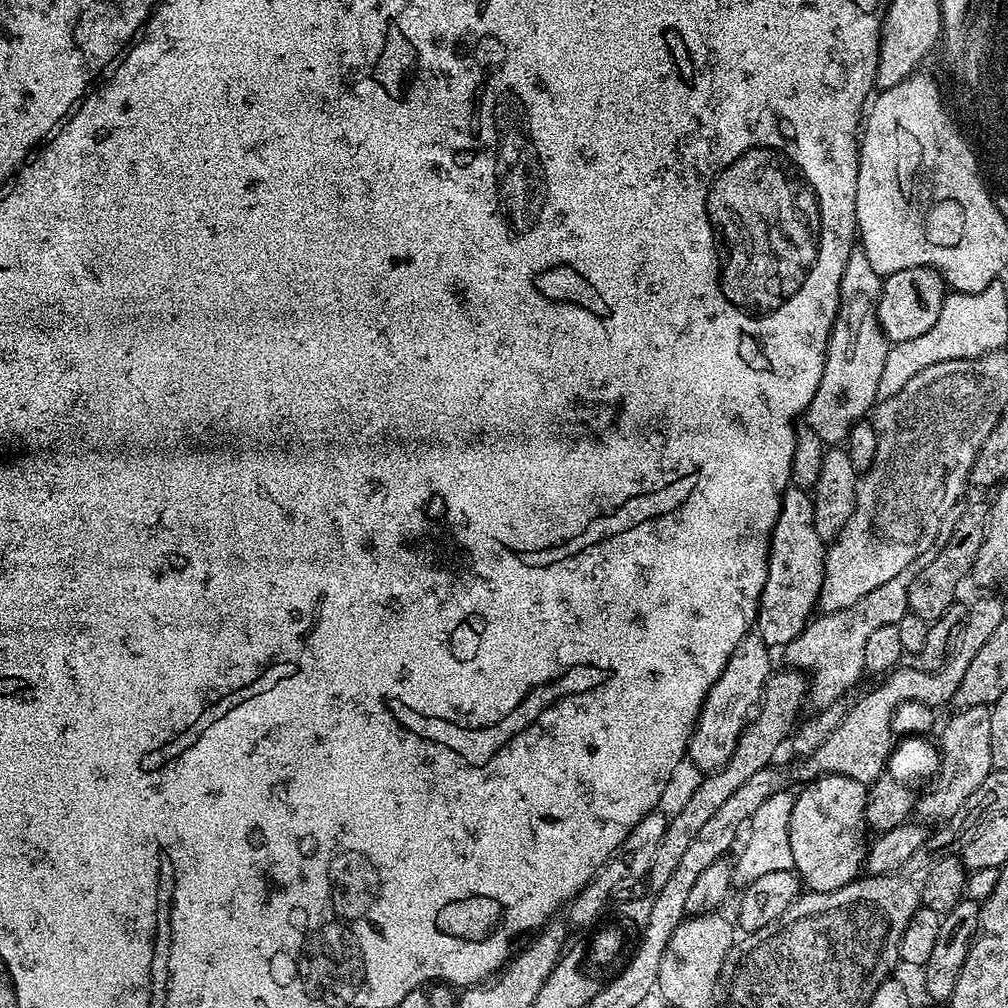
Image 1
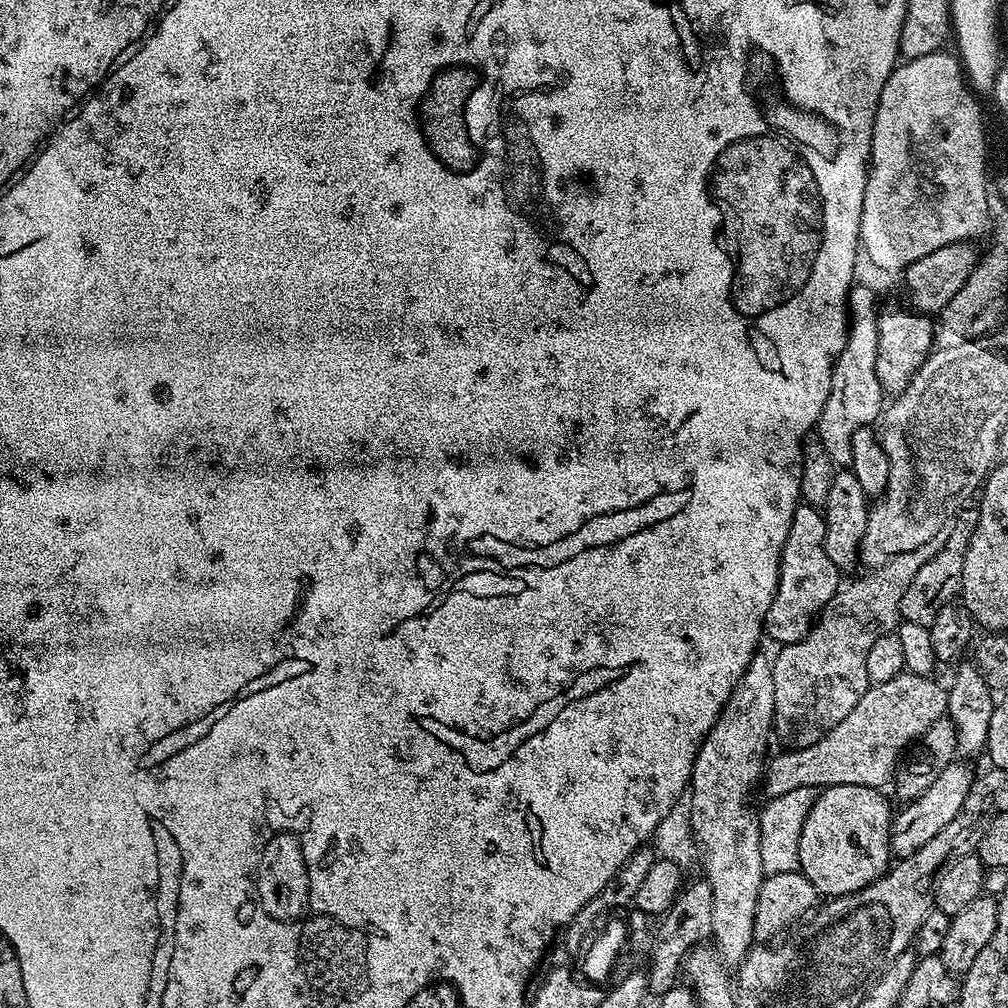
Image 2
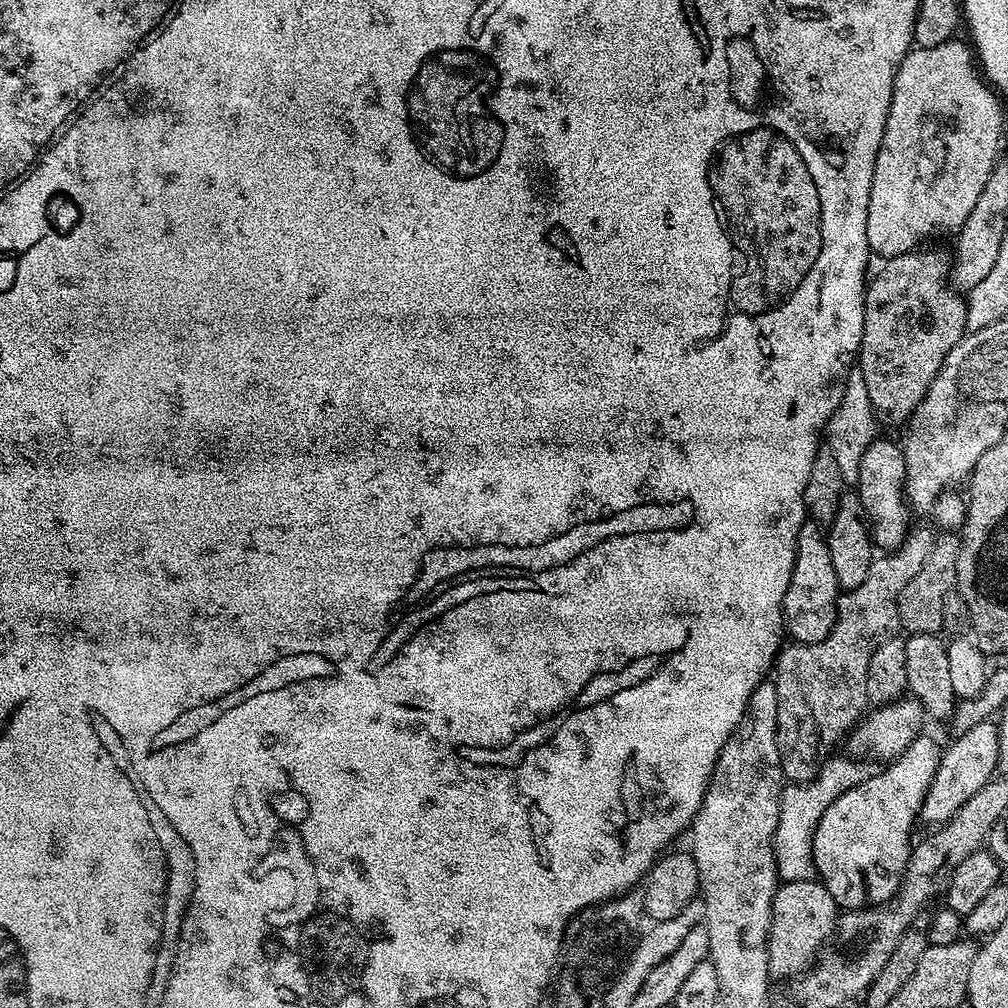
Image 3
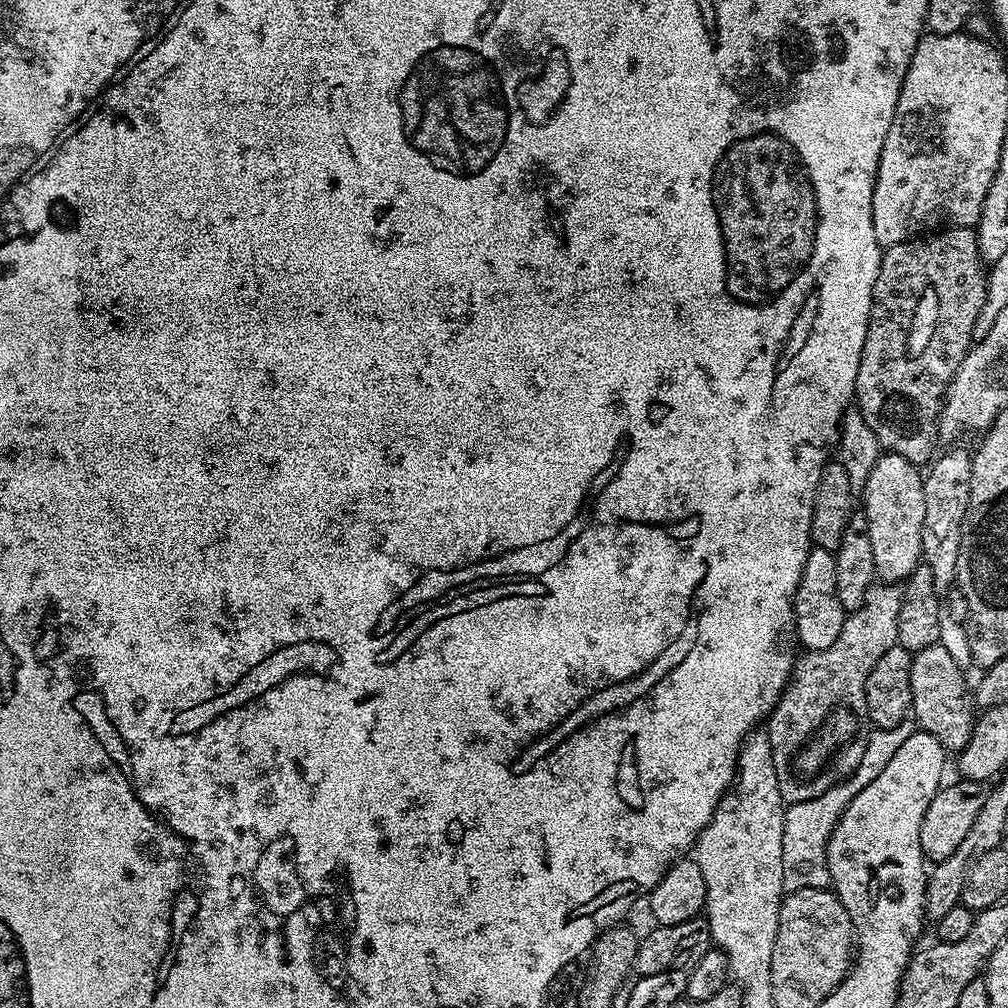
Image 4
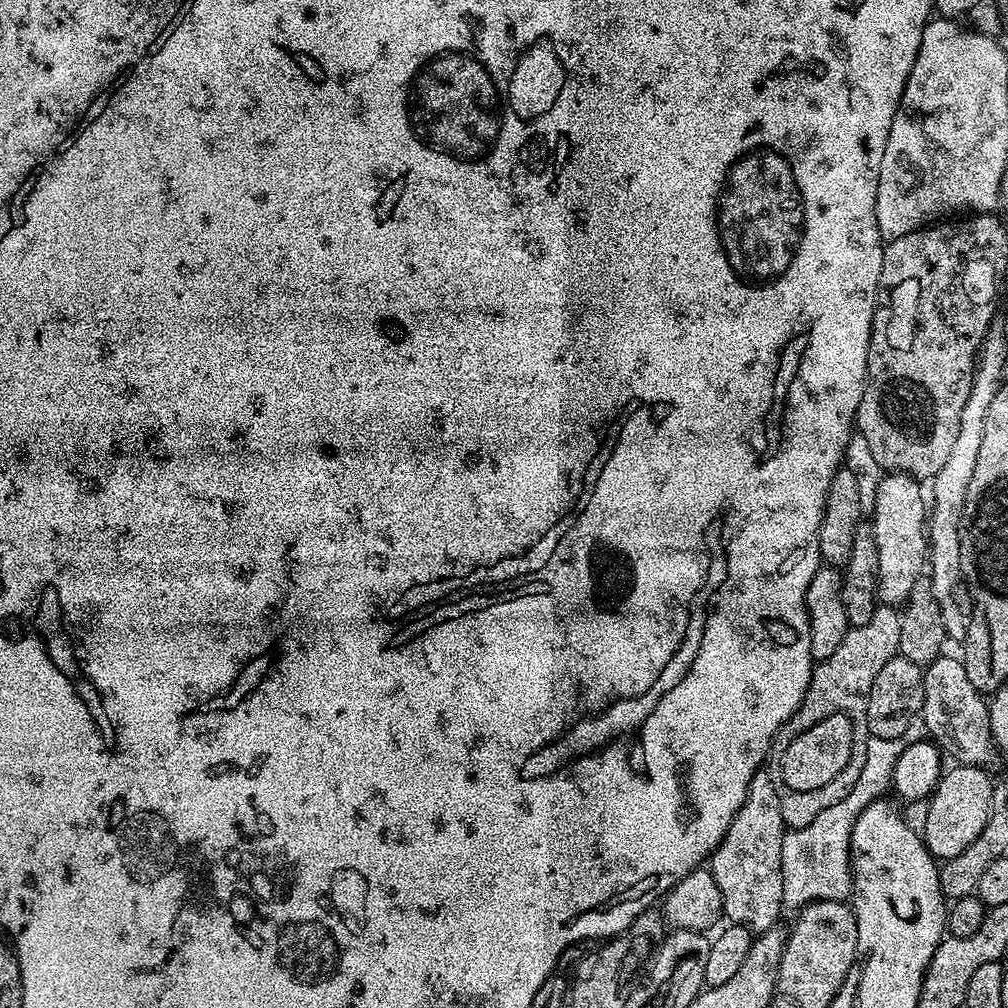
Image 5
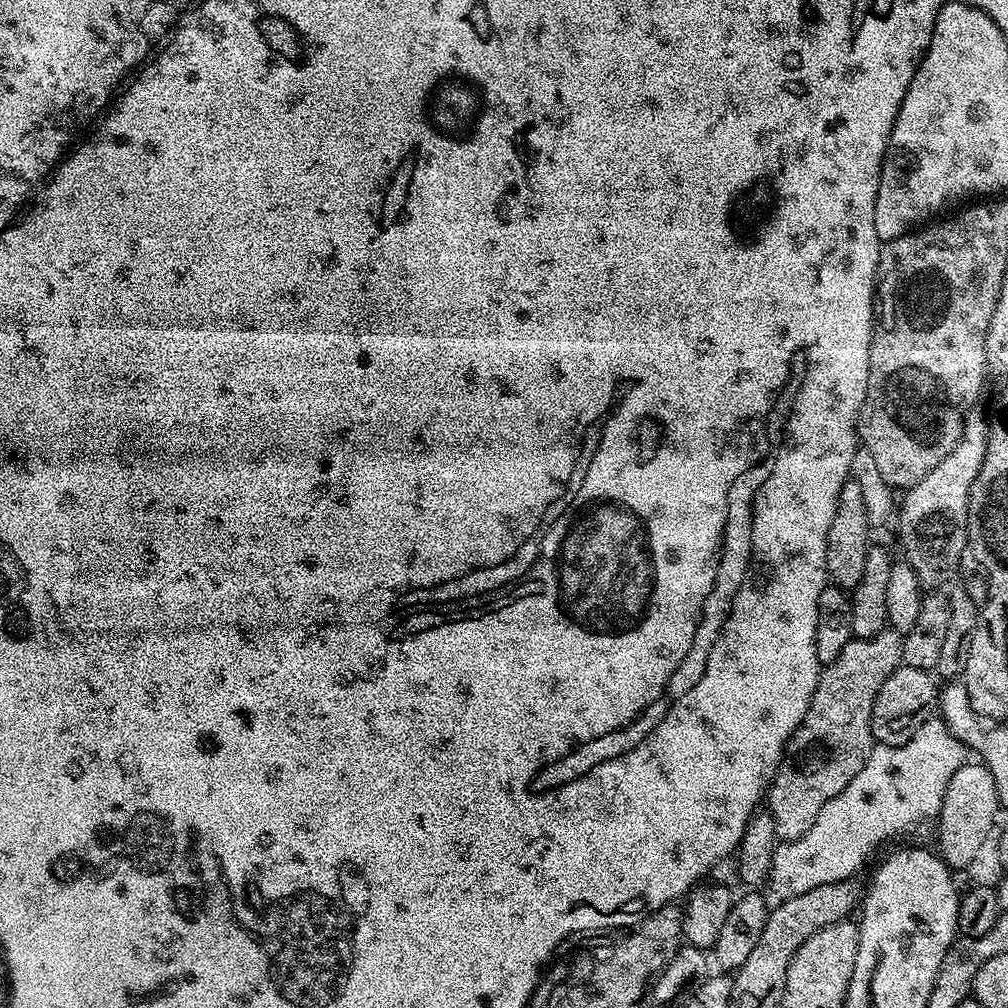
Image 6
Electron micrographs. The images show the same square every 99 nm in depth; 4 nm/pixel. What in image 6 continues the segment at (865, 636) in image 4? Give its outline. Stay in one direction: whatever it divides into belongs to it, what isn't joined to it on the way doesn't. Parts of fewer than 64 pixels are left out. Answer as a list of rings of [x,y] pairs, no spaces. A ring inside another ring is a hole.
[[[885,630],[874,634],[874,638],[853,638],[834,662],[823,665],[806,718],[788,739],[783,758],[786,766],[776,771],[766,793],[766,810],[774,818],[777,841],[802,838],[814,826],[822,806],[842,794],[854,774],[866,766],[874,747],[870,726],[874,698],[882,690],[882,682],[901,664],[901,633]]]

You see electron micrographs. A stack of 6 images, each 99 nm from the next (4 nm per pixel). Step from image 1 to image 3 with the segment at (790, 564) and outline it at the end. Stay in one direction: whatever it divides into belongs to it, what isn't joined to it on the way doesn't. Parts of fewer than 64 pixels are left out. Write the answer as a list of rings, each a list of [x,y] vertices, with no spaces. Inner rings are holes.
[[[805,522],[796,539],[796,561],[790,574],[790,586],[784,595],[784,627],[798,644],[822,642],[836,621],[838,589],[834,578],[834,562],[830,562],[830,546],[825,529],[815,522]]]

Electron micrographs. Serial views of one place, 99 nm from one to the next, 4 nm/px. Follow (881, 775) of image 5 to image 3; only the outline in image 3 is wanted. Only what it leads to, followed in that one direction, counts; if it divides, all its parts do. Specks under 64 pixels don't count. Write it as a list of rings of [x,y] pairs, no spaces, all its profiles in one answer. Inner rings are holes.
[[[836,754],[821,764],[816,777],[812,780],[800,783],[788,782],[783,785],[778,810],[778,826],[772,843],[772,853],[776,859],[776,875],[781,881],[802,882],[817,879],[812,857],[812,839],[818,822],[822,822],[822,814],[826,814],[830,802],[834,802],[838,794],[846,794],[846,790],[854,790],[854,786],[871,778],[873,771],[873,765],[863,759]]]

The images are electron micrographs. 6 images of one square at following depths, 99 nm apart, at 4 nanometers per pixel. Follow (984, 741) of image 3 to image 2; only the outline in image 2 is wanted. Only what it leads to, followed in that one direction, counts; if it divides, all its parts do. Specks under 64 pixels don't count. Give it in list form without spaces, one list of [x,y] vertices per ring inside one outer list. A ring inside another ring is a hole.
[[[953,762],[946,766],[941,773],[936,774],[934,782],[926,789],[926,794],[922,794],[911,804],[903,805],[892,817],[892,856],[896,860],[905,860],[914,854],[914,850],[922,850],[934,834],[940,833],[954,814],[962,810],[962,802],[966,802],[966,794],[970,794],[970,786],[974,779],[974,772],[971,772],[964,762]]]

